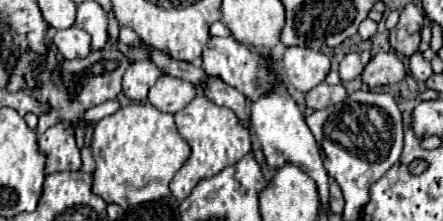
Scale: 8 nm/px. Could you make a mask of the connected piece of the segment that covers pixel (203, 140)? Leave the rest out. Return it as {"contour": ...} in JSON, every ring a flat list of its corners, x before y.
{"contour":[[196,95,190,105,186,105,182,111,176,113,176,127,192,149,188,161,182,165,182,169,174,175,170,183,170,191,178,201,184,201,200,179,212,177,220,173,224,167,238,163,252,149,250,129,236,117,236,113,228,107,212,103,204,95]]}

